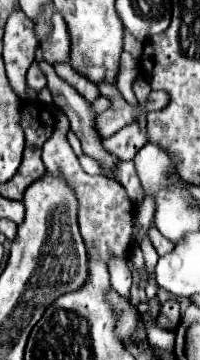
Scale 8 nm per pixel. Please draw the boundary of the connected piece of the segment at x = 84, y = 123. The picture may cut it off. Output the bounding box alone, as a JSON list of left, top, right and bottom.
[38,62,118,168]

